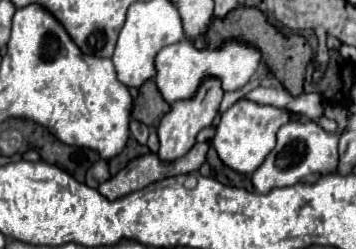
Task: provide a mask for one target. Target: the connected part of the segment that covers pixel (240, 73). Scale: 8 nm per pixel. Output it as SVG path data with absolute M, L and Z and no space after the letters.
M179 41L173 45L163 47L155 57L155 83L159 85L159 93L163 93L163 99L171 105L179 99L189 99L195 95L199 83L209 77L219 77L223 81L225 91L237 91L241 89L259 69L261 55L251 45L245 45L241 41L227 41L221 45L221 49L195 49L189 41Z

